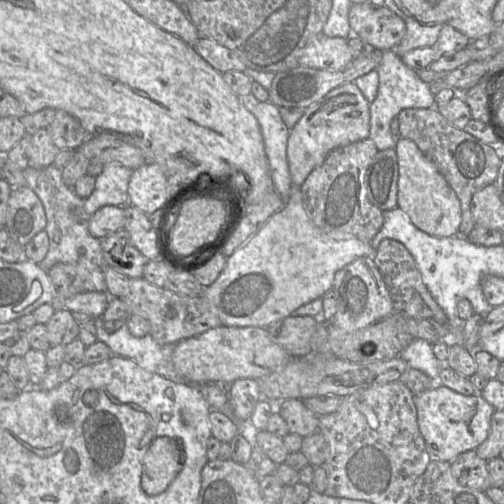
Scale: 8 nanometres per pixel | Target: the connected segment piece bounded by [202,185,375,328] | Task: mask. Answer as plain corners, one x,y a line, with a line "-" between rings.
292,185
290,196
283,207
227,258
226,265
218,278
204,288
202,295
208,300
223,326
265,328
292,315
302,305
322,298
328,290
334,288
334,276
337,271
359,257
374,257
374,253
375,249
370,242
357,238
335,240
325,235
308,216
300,187

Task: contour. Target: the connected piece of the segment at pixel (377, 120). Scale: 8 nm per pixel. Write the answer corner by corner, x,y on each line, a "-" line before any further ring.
394,50
383,51
382,59
376,68
379,74
378,93
370,104
370,134
379,151
395,148
399,137
391,132
391,120
405,108
436,107
429,83
422,81
417,72
403,63

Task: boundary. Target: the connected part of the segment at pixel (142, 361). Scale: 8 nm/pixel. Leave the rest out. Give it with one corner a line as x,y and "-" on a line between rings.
102,316
93,320
97,340
104,342
114,355
132,359
143,369
175,383
188,382
176,372
171,361
176,344
160,345
150,334
135,337
129,332
126,323
117,331
109,333
104,327

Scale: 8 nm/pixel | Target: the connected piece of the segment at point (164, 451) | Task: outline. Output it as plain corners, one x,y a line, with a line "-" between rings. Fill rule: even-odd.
168,436
156,438
144,456
142,490
149,496
163,493
181,470
182,464
180,442

